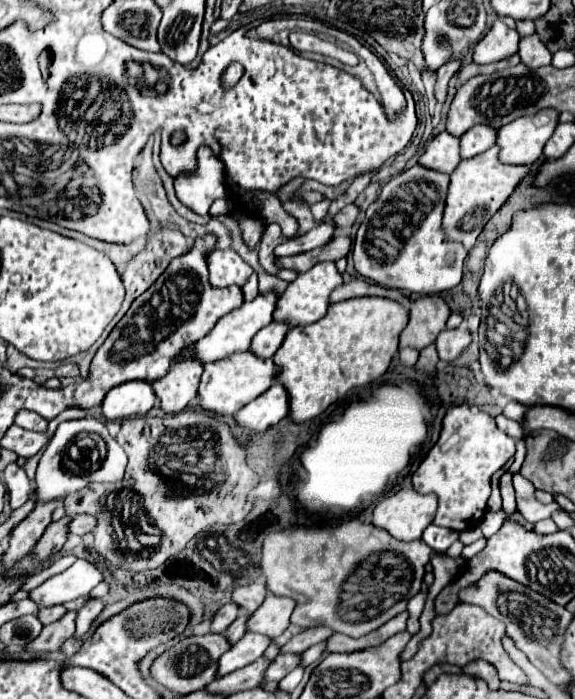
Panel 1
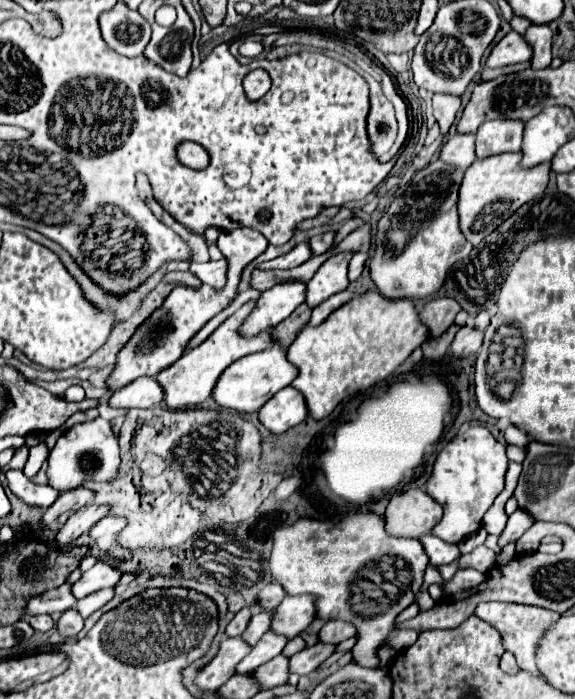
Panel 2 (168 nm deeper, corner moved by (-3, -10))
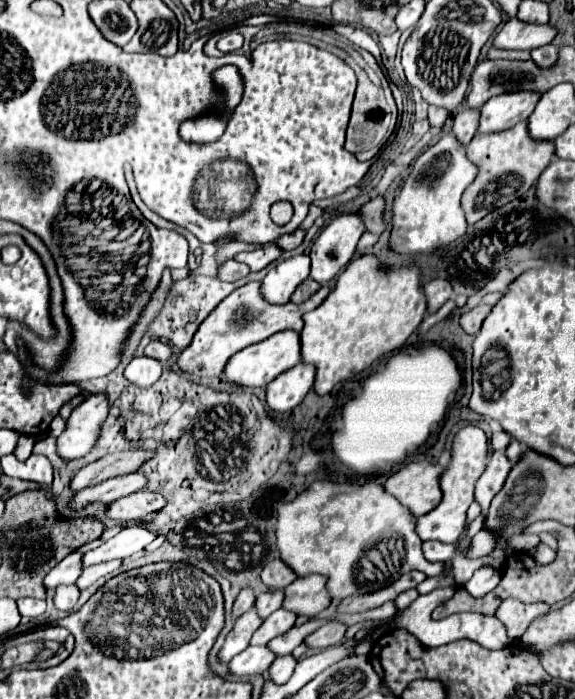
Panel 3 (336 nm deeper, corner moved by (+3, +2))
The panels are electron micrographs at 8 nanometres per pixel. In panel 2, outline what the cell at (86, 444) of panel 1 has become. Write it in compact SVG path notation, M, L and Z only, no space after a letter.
M95 418L91 422L75 424L65 434L59 436L55 448L47 458L47 480L57 492L67 492L73 488L81 488L83 482L111 482L119 478L119 444L115 434L111 432L111 424L103 418Z

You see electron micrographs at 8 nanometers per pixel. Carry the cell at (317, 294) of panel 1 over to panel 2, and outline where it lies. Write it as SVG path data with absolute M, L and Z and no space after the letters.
M351 254L333 256L321 264L321 268L313 276L313 280L307 284L305 302L309 304L309 308L319 306L323 300L327 300L329 296L333 296L337 292L343 292L349 286L349 280L347 280L349 258L351 258Z

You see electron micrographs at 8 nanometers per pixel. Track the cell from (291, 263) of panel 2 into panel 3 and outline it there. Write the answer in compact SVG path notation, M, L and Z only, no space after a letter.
M265 244L261 248L255 248L251 252L241 252L235 256L237 262L243 262L249 266L251 272L259 272L265 266L269 266L273 260L277 260L283 252L279 248L273 248L273 244Z

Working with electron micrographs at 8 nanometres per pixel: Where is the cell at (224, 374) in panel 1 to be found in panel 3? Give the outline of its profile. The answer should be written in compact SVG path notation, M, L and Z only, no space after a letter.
M285 330L285 332L273 334L269 340L263 340L261 344L255 344L237 352L237 356L233 356L233 360L229 360L229 364L225 366L225 374L227 374L227 380L233 384L257 388L257 386L267 386L273 378L277 378L281 372L293 368L299 362L301 362L299 332Z

